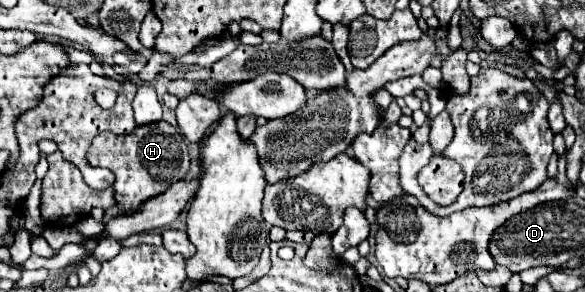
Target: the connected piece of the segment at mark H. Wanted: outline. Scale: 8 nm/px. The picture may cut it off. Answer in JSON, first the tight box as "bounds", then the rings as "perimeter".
{"bounds":[87,121,189,211],"perimeter":[[[167,121],[139,125],[129,135],[101,133],[93,139],[87,151],[87,161],[93,167],[105,167],[115,173],[115,199],[123,211],[135,211],[143,201],[163,193],[171,183],[183,179],[189,171],[185,137]]]}

